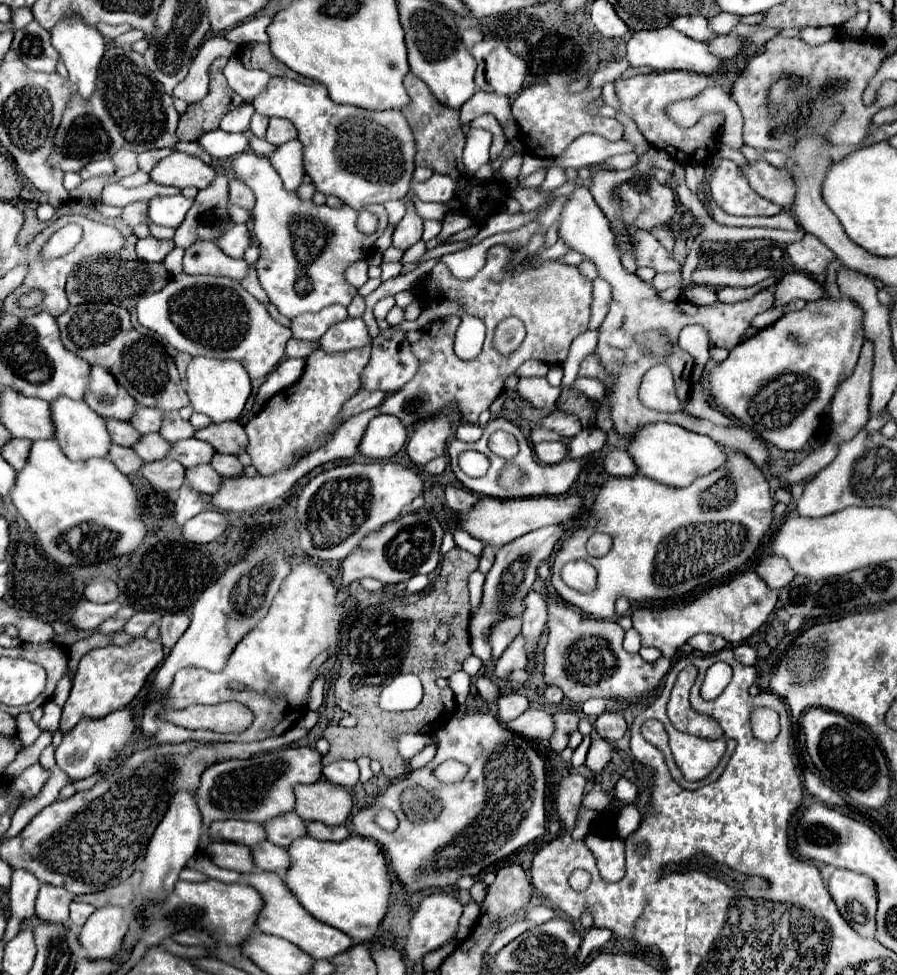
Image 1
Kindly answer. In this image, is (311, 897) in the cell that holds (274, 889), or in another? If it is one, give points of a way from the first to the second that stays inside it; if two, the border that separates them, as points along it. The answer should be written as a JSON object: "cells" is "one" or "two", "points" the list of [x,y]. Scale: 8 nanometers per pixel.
{"cells":"two","points":[[282,875],[286,887],[294,894],[300,905],[307,909],[308,913],[312,914],[312,917],[324,922]]}

